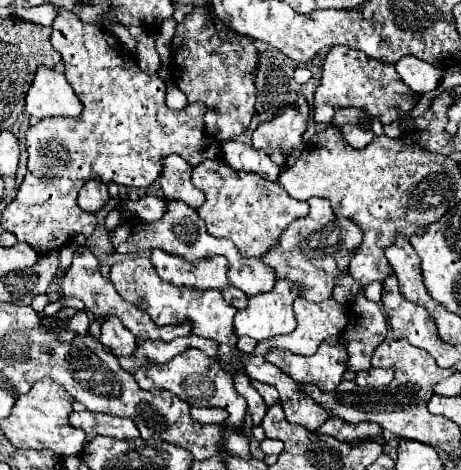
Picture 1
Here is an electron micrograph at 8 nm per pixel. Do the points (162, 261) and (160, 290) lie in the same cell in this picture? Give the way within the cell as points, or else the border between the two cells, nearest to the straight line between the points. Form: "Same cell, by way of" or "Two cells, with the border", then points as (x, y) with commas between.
Two cells, with the border (149, 256), (157, 274), (163, 280), (171, 282), (175, 286), (198, 291), (217, 289), (223, 295), (225, 302), (235, 306), (238, 310)

